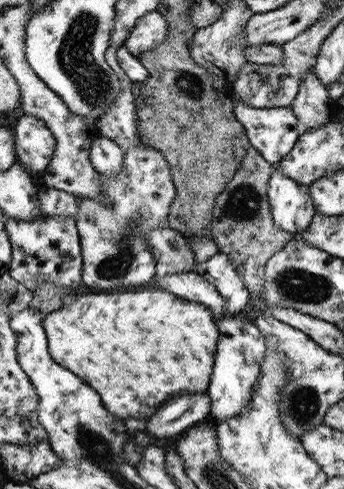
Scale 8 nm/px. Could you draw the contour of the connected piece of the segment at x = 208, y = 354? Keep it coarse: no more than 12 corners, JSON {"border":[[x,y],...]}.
{"border":[[153,284],[69,298],[52,358],[117,418],[209,394],[225,322]]}

